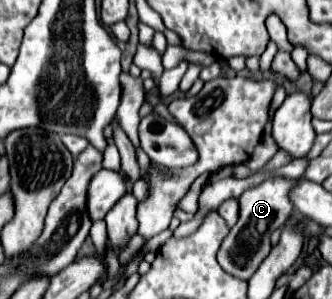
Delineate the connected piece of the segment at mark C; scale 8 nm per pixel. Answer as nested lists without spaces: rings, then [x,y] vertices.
[[[271,178],[261,186],[241,194],[239,220],[229,230],[217,252],[217,262],[225,272],[241,280],[249,280],[257,272],[261,262],[271,252],[271,234],[277,228],[281,228],[293,212],[293,204],[289,204],[289,188],[293,188],[293,182],[295,180],[287,180],[287,178]]]

